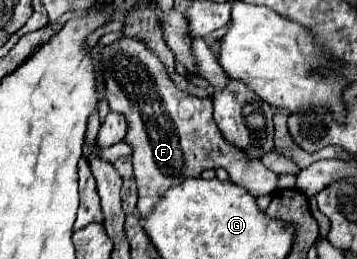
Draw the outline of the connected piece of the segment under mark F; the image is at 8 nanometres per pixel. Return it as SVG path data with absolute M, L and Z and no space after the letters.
M122 37L120 41L104 47L100 51L100 57L102 57L104 79L106 79L108 105L114 113L122 113L128 123L128 133L126 133L124 143L128 143L132 147L134 177L136 177L136 185L138 185L138 207L136 209L142 219L146 215L150 215L150 211L154 209L158 199L162 199L162 195L172 185L178 185L192 175L200 177L200 171L204 171L204 169L224 167L228 171L230 179L234 183L242 185L244 189L248 189L254 197L276 191L276 173L266 169L258 159L246 159L246 155L242 151L238 151L232 143L226 143L226 139L222 139L222 133L218 131L214 117L212 117L210 97L200 99L200 97L194 97L186 91L180 91L170 81L164 65L158 61L158 57L148 47L144 47L144 43L140 43L136 39Z

